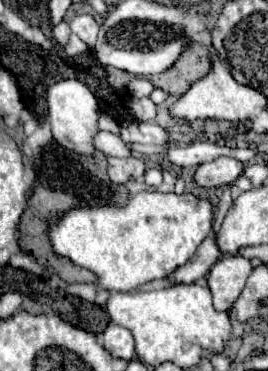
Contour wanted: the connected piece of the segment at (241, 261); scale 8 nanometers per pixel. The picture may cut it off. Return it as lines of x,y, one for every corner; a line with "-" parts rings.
239,254
225,256
211,266
207,282
213,292
213,304
217,310
229,310
233,306
249,274
251,274
251,262

